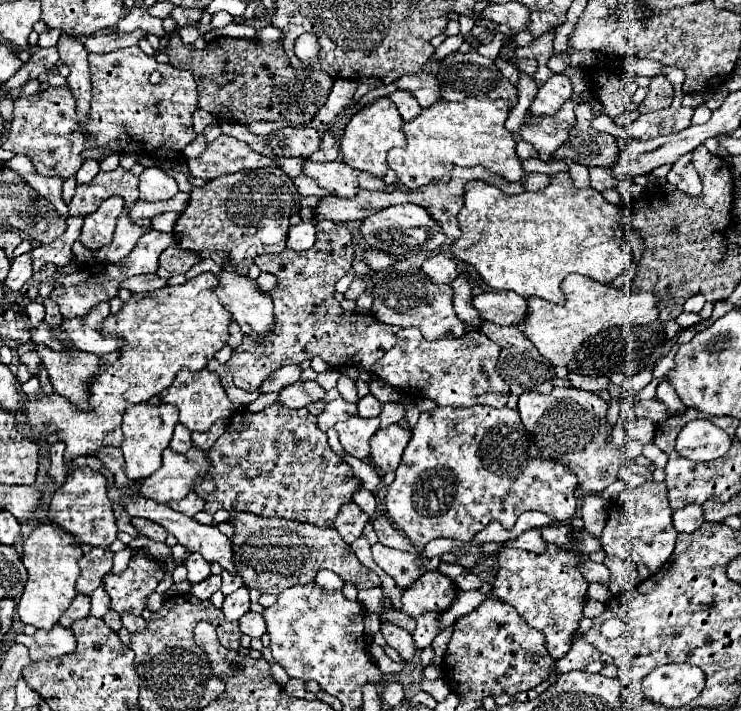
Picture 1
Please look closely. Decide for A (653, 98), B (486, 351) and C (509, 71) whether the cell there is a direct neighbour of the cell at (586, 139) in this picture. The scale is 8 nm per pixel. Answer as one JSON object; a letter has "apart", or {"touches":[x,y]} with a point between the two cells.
{"A":"apart","B":"apart","C":"apart"}

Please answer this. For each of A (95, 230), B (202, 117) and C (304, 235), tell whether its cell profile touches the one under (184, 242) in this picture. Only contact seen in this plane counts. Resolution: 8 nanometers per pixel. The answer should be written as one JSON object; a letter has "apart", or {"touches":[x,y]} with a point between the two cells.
{"A":"apart","B":"apart","C":{"touches":[287,235]}}

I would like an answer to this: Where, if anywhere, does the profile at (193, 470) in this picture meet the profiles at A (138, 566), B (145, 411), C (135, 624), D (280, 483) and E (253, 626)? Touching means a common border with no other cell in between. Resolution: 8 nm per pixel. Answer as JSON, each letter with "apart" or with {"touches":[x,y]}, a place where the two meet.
{"A":"apart","B":{"touches":[159,468]},"C":"apart","D":{"touches":[209,470]},"E":"apart"}

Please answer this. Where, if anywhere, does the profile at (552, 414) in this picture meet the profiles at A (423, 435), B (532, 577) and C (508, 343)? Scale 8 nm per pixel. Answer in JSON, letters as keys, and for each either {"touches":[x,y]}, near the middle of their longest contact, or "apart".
{"A":{"touches":[541,454]},"B":"apart","C":{"touches":[537,391]}}

